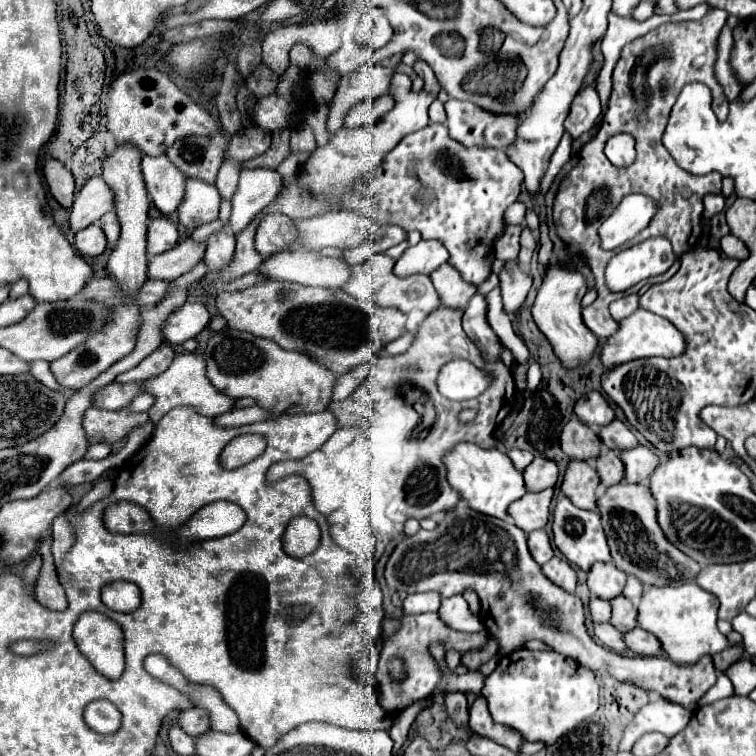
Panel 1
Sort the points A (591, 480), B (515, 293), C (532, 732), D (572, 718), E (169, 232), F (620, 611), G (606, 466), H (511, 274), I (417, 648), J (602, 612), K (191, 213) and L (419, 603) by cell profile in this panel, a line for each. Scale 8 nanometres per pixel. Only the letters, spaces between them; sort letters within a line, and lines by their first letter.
A
B H
C D
E
F
G
I
J
K
L

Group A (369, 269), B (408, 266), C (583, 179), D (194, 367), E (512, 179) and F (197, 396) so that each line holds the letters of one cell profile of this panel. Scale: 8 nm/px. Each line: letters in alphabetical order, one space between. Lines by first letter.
A
B
C
D F
E

